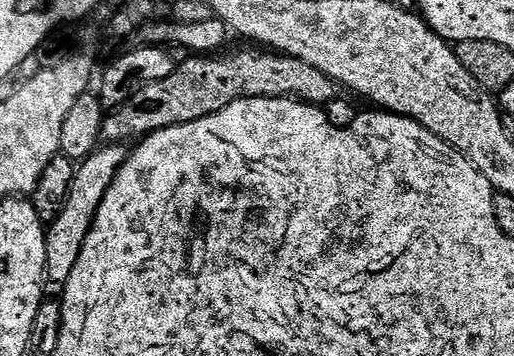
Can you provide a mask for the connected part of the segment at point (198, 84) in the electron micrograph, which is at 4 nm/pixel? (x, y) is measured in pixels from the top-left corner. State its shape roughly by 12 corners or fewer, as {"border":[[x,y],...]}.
{"border":[[268,50],[190,56],[102,123],[106,144],[196,122],[233,100],[324,106],[334,80]]}

